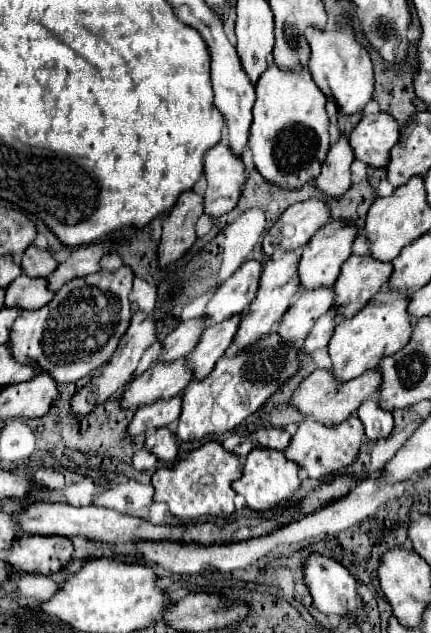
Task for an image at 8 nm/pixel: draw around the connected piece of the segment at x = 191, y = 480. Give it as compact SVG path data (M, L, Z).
M207 442L201 448L193 450L189 458L163 466L153 474L155 502L165 502L169 506L169 514L181 522L205 516L231 518L235 514L235 492L231 484L233 480L241 478L241 474L243 464L235 454L227 452L219 442Z

